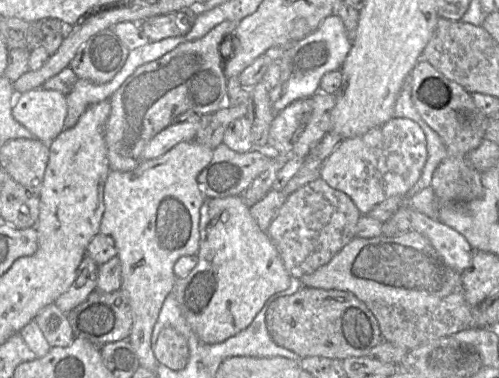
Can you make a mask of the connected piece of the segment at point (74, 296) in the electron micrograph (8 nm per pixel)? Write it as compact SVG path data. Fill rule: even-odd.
M87 256L81 260L71 285L54 302L61 312L69 313L97 288L98 268L99 266Z

